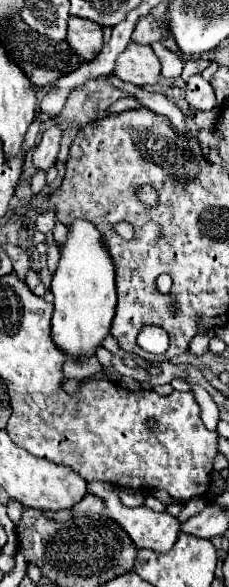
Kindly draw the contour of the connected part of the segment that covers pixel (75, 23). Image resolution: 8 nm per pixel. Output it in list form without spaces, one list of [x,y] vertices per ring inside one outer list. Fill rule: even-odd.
[[[69,16],[67,42],[83,60],[91,60],[103,46],[103,30],[99,28],[99,24],[91,24],[91,20]]]

